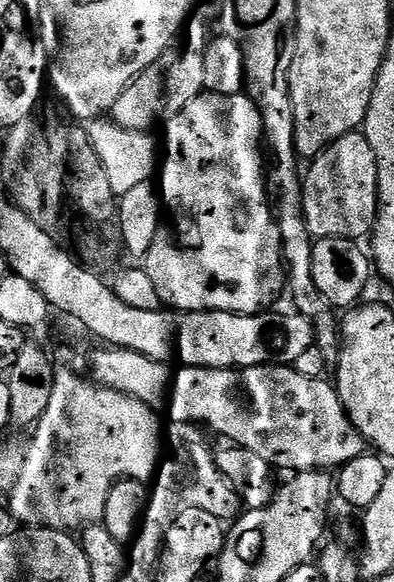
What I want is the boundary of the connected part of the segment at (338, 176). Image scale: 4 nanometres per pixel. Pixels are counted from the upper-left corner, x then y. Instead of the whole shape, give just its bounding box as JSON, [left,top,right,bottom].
[302,130,378,239]

